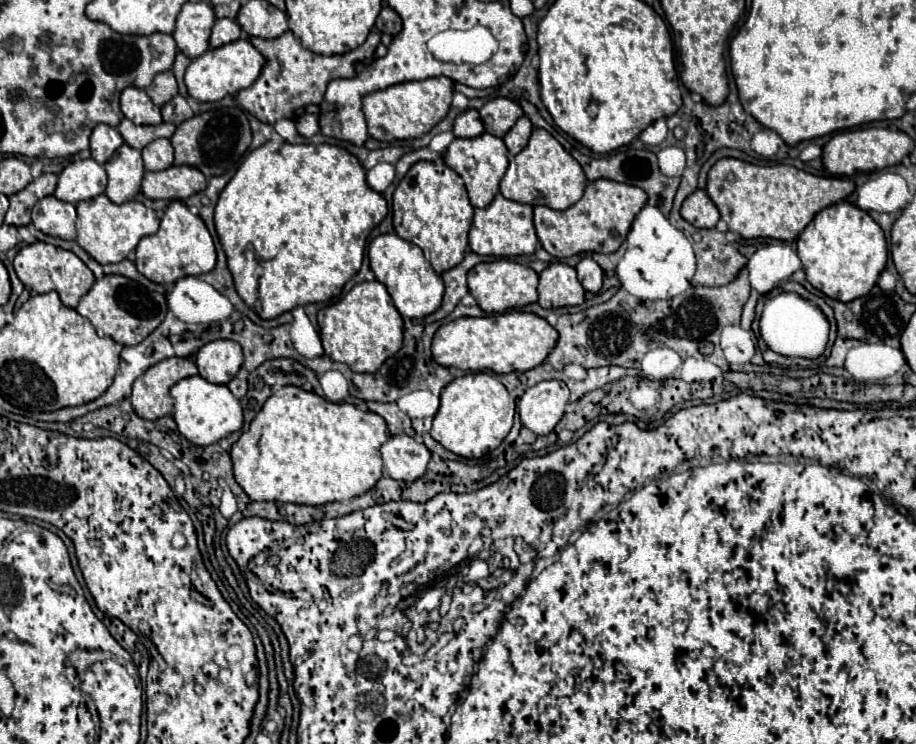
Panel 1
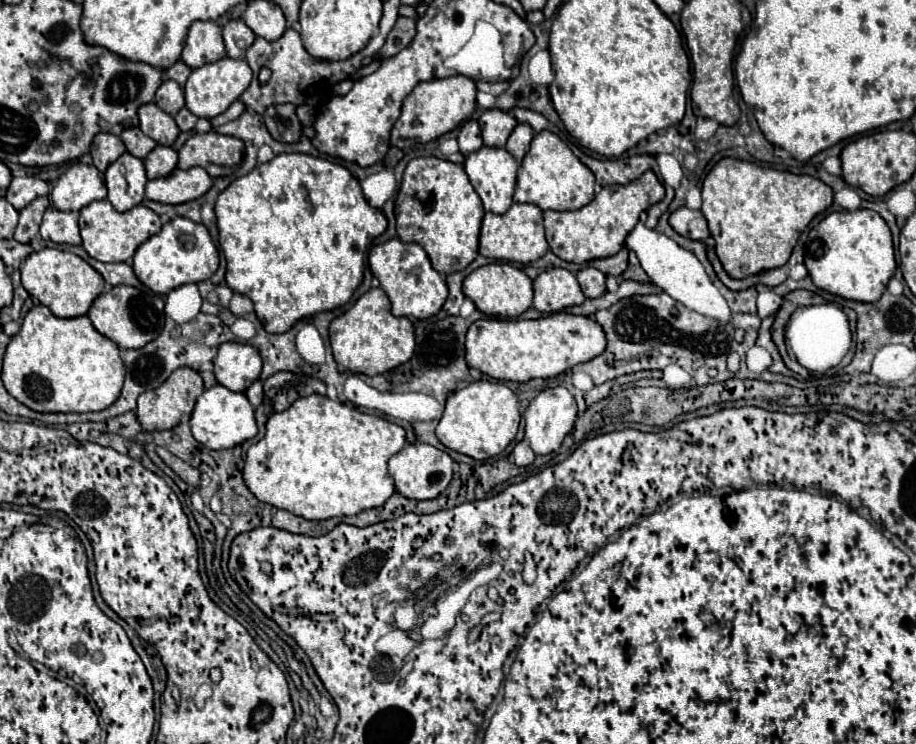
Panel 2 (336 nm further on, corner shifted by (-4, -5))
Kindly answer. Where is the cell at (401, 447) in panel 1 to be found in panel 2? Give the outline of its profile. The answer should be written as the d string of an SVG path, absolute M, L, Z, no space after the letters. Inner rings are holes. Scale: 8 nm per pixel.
M407 444L388 462L388 472L395 480L395 490L405 498L431 500L439 496L453 478L453 460L447 452L437 450L431 444Z

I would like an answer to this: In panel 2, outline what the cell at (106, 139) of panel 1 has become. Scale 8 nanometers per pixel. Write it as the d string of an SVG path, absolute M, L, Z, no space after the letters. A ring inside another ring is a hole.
M97 134L91 142L93 164L99 172L105 172L109 164L113 164L125 152L125 144L119 136L113 134Z

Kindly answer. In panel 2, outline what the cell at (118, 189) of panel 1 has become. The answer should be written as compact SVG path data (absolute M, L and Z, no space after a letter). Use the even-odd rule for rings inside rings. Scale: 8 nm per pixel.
M125 152L107 170L105 184L109 190L109 202L117 212L127 212L141 204L145 198L147 174L141 158Z

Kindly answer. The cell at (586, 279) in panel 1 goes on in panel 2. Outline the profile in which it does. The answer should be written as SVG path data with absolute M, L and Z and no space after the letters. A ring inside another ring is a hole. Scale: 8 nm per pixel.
M583 268L577 274L577 280L587 298L599 298L601 294L605 294L605 274L597 268Z

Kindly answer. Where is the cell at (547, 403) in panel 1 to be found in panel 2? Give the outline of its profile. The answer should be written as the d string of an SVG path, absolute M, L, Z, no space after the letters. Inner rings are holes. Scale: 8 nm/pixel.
M563 386L545 388L543 392L539 392L539 396L535 400L531 400L527 410L523 412L523 418L525 418L525 442L533 448L535 454L555 452L561 446L563 438L571 432L575 416L577 416L577 404L575 404L573 394L567 388L563 388Z

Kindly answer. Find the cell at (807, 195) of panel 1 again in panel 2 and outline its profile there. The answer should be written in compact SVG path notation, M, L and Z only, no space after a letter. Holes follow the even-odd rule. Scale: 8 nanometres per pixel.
M723 158L701 186L701 212L715 238L717 256L731 278L745 278L783 266L807 224L833 204L833 190L810 175L763 168L753 162Z

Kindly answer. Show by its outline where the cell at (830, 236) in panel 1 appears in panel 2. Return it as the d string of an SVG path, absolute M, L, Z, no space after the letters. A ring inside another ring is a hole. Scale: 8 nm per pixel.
M865 208L831 212L809 232L805 266L817 288L847 300L877 302L897 268L889 226L877 212Z

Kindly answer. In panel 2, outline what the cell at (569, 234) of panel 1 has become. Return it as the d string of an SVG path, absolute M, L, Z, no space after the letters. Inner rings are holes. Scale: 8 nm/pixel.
M649 170L647 174L643 174L641 178L625 186L605 186L593 198L593 202L589 202L587 206L579 210L571 210L571 212L547 210L545 212L545 236L547 236L549 248L561 260L575 262L575 264L613 256L623 248L625 238L639 222L641 212L657 204L663 198L663 194L665 194L663 184L655 176L655 172Z

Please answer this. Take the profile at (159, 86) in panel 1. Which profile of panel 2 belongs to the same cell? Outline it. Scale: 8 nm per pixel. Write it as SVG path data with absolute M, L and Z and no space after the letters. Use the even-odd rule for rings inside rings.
M165 80L155 94L155 104L169 116L175 116L185 106L185 96L181 86L175 80Z

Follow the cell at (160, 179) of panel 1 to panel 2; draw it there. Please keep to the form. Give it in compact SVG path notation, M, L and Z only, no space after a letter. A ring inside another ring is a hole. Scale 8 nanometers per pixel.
M199 166L191 170L175 168L165 178L149 180L145 188L145 196L149 200L163 204L183 204L203 196L211 188L211 182L213 180L209 178L209 174Z

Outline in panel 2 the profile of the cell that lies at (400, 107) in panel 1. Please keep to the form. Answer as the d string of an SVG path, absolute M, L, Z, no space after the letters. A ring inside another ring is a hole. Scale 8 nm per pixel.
M449 76L443 80L419 82L403 102L401 116L397 118L397 122L391 130L391 144L395 144L395 140L431 142L443 134L451 132L461 122L465 122L477 108L475 94L477 94L475 82L467 76Z

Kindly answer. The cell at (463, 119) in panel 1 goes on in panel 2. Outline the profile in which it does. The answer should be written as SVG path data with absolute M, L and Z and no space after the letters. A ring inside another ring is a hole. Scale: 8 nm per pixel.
M467 120L461 130L459 130L459 152L461 154L471 154L475 150L479 150L483 146L483 140L481 140L481 128L477 124L477 120Z

